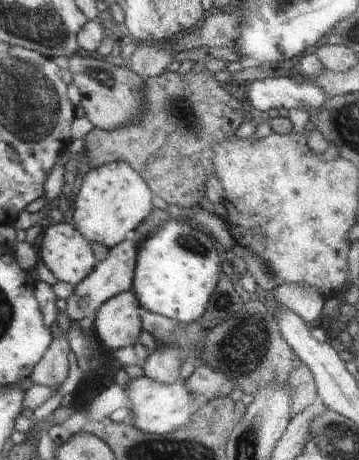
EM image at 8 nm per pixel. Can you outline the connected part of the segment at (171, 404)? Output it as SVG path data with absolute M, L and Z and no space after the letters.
M142 375L135 379L130 378L125 386L122 385L122 388L127 396L126 407L132 412L131 422L138 430L143 430L145 433L165 435L181 429L188 421L191 421L191 414L199 405L194 402L185 382L165 385Z

